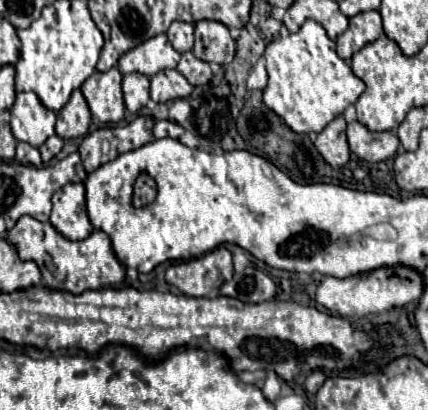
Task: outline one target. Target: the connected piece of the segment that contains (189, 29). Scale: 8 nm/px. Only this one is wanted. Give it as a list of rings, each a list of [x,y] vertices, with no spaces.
[[[181,21],[171,23],[171,27],[167,31],[167,39],[175,47],[175,51],[179,51],[179,53],[191,51],[193,49],[193,25],[181,23]]]

